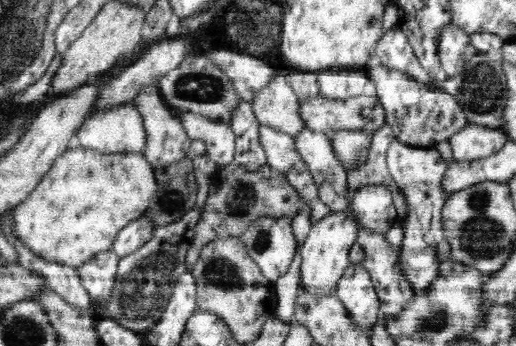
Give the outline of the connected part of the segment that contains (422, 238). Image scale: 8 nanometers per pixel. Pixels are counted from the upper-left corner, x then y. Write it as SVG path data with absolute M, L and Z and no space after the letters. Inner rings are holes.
M397 138L390 142L386 160L389 174L406 198L406 216L398 221L398 227L404 231L404 240L398 249L398 266L406 274L406 281L410 282L415 293L423 295L430 283L438 277L441 264L436 255L436 247L445 240L441 213L444 201L449 196L442 190L442 179L450 164L436 147L408 146Z

